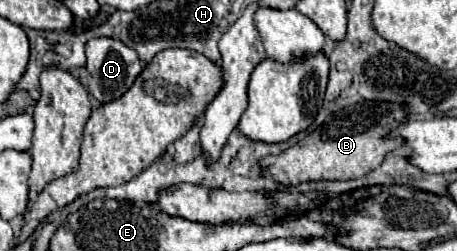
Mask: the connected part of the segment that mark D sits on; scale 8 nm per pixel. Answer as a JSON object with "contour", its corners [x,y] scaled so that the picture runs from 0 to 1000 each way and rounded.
{"contour":[[[204,147],[204,155],[190,163],[186,203],[190,203],[190,259],[186,259],[186,275],[199,291],[199,307],[190,307],[195,371],[217,410],[234,410],[234,402],[247,402],[247,394],[265,386],[291,339],[295,307],[313,283],[313,259],[309,259],[309,235],[304,235],[300,203],[291,203],[287,187],[274,187],[274,171],[265,171],[260,155]]]}

